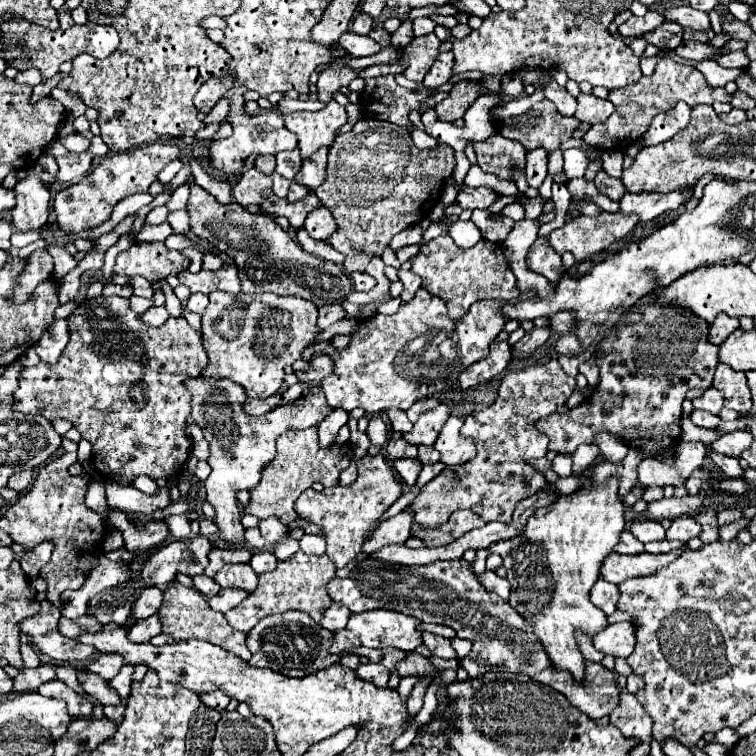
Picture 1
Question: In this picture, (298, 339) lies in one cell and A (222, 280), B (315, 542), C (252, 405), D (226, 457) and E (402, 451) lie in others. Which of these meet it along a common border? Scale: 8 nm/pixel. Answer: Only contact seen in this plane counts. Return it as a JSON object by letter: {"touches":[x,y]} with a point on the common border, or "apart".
{"A":{"touches":[224,291]},"B":"apart","C":{"touches":[262,397]},"D":{"touches":[228,379]},"E":"apart"}

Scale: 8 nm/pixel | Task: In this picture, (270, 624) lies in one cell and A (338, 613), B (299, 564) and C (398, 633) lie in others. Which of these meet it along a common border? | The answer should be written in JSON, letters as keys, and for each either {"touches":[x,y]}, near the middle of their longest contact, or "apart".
{"A":{"touches":[326,628]},"B":{"touches":[284,612]},"C":{"touches":[330,646]}}

